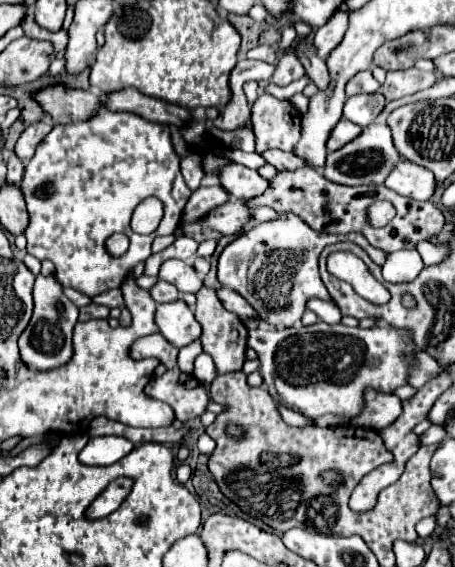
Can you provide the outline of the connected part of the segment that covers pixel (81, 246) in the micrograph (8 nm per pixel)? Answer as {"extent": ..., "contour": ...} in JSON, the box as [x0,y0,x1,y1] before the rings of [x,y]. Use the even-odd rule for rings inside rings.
{"extent":[21,109,191,297],"contour":[[[101,109],[97,117],[89,121],[77,121],[73,125],[55,125],[53,131],[41,141],[33,159],[25,167],[25,177],[21,181],[21,191],[25,195],[29,211],[29,227],[25,229],[27,253],[35,255],[39,261],[49,259],[55,265],[55,279],[63,287],[75,287],[89,297],[103,291],[121,287],[131,267],[139,261],[145,261],[151,255],[151,243],[155,235],[135,235],[131,231],[131,215],[135,207],[147,199],[157,197],[165,205],[163,217],[163,235],[175,233],[181,221],[183,207],[191,195],[191,189],[185,185],[179,169],[181,157],[175,151],[171,139],[171,127],[145,121],[135,113],[111,113]],[[113,233],[125,233],[131,239],[129,251],[115,259],[105,251],[105,239]]]}

